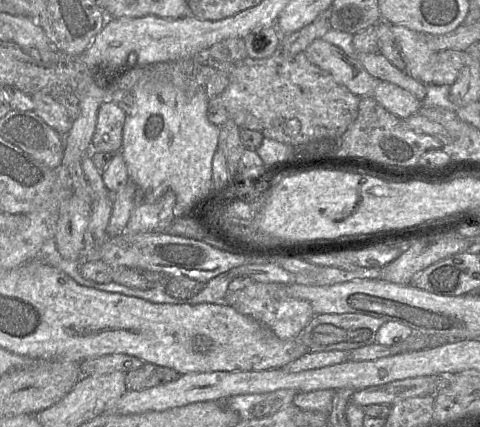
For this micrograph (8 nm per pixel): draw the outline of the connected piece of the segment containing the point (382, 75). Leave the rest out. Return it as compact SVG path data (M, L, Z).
M357 53L355 59L368 71L368 73L381 81L394 84L422 102L426 95L424 83L413 79L393 64L391 64L381 53Z

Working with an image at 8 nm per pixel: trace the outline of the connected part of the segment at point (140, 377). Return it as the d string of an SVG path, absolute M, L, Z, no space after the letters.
M144 363L140 368L126 374L125 385L128 391L141 391L172 382L179 376L174 369Z

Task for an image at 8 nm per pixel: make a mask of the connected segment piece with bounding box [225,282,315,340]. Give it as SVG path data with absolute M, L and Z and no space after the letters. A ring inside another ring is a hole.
M254 282L234 293L229 293L228 290L225 302L238 313L252 317L266 325L278 338L284 340L297 338L315 316L310 302L290 297L286 292L285 284Z

